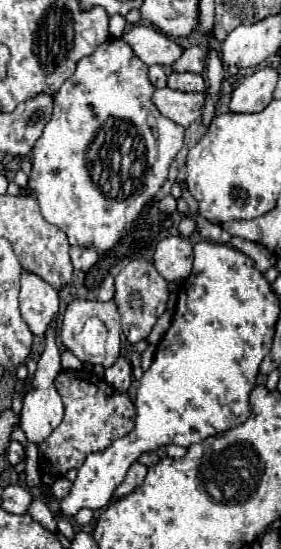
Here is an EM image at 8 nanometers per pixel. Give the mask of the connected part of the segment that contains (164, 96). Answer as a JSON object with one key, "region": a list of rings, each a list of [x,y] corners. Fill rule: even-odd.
{"region":[[[160,88],[152,96],[154,104],[158,110],[174,120],[176,124],[188,128],[192,122],[196,122],[202,114],[202,104],[204,104],[204,94],[188,94],[172,88]]]}

